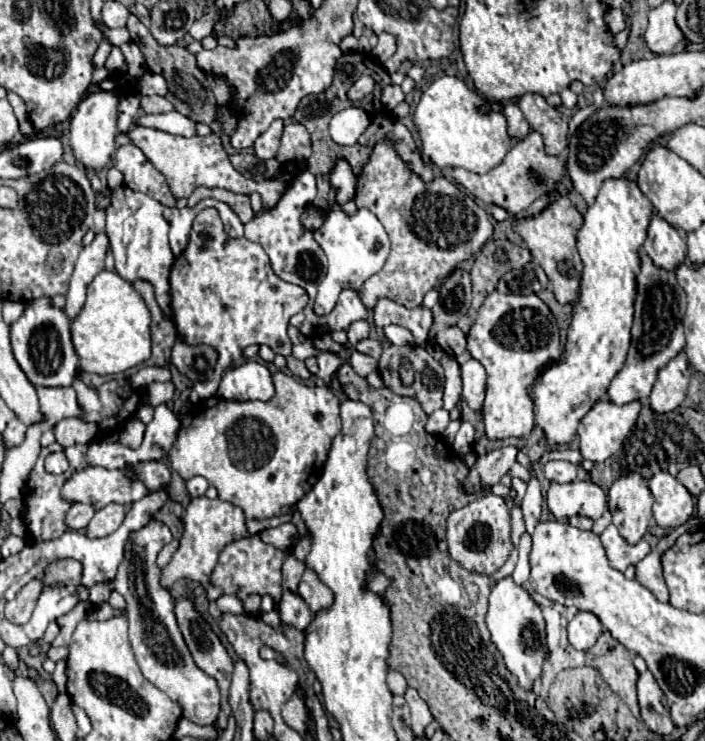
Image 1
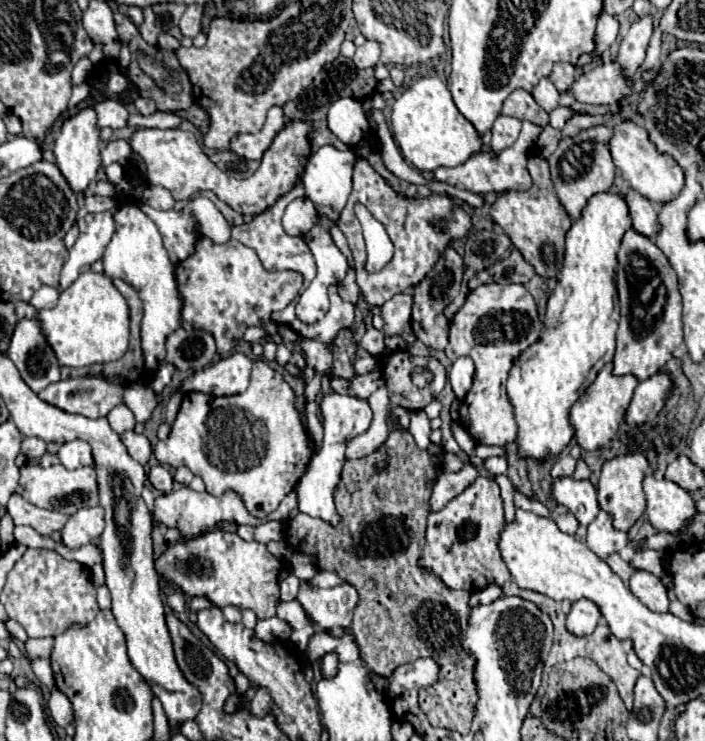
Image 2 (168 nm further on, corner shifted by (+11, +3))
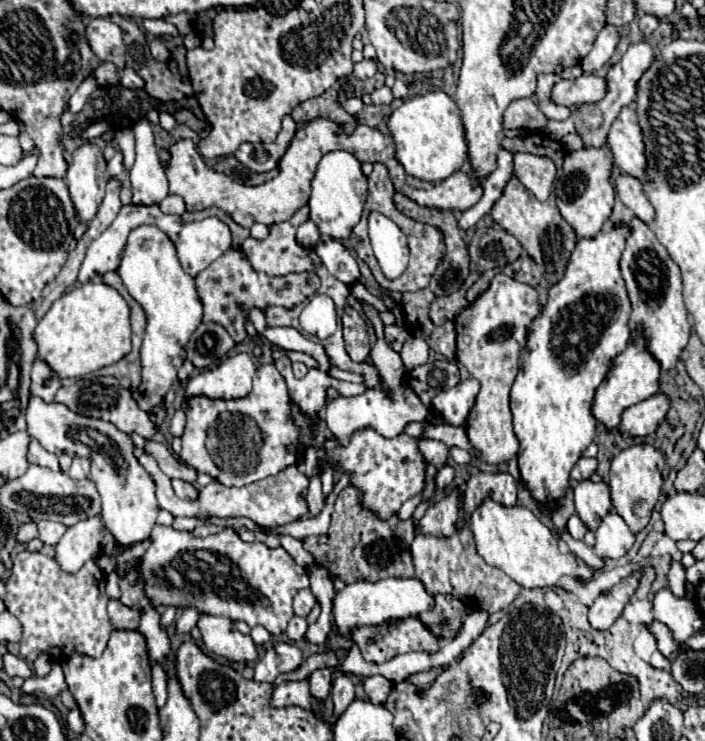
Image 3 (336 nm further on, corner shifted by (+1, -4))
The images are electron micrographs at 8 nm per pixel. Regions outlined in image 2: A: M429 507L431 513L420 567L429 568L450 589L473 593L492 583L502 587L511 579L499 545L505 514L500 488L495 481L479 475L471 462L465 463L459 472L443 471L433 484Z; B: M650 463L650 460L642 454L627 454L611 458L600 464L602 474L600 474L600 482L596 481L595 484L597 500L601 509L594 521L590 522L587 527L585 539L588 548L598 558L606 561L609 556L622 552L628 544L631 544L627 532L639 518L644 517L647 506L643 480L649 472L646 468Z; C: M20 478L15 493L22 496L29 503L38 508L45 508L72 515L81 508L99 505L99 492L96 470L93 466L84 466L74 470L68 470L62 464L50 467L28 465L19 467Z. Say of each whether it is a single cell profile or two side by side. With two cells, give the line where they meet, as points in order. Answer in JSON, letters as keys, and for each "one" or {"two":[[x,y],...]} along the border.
{"A":{"two":[[479,475],[440,509],[431,511]]},"B":{"two":[[600,509],[603,509],[611,517],[611,523],[616,528],[626,532]]},"C":"one"}

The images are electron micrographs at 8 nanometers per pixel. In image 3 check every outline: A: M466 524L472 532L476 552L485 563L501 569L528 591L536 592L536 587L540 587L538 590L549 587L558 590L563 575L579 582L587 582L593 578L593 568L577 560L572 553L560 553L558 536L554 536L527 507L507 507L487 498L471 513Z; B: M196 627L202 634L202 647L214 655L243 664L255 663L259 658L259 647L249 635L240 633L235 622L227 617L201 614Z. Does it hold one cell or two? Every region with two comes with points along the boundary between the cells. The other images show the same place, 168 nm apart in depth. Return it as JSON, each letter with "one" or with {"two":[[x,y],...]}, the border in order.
{"A":"one","B":"one"}

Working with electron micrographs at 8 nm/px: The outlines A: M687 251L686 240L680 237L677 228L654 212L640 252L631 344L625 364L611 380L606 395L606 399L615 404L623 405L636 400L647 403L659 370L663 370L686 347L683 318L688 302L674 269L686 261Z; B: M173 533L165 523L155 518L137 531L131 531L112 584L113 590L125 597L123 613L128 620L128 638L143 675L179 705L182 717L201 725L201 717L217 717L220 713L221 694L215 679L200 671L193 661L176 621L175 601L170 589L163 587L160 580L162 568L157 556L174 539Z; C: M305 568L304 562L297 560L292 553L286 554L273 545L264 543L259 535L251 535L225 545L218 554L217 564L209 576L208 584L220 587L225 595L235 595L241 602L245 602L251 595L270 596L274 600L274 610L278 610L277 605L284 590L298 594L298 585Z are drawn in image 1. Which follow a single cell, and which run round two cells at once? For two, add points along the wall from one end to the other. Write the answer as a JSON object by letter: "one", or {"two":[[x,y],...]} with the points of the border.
{"A":{"two":[[642,251],[655,264],[673,270]]},"B":"one","C":{"two":[[286,554],[281,563],[281,585],[283,590]]}}

